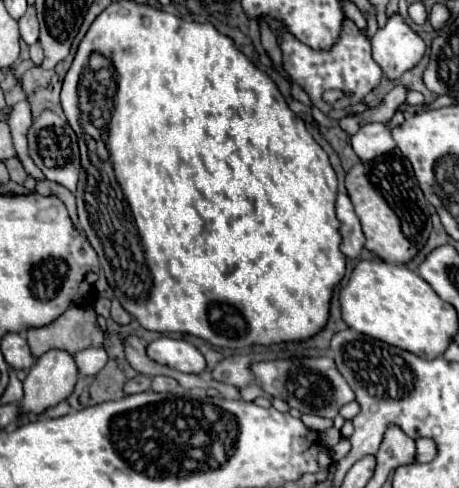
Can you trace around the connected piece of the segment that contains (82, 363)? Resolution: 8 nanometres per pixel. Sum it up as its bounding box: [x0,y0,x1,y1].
[75,348,107,376]

